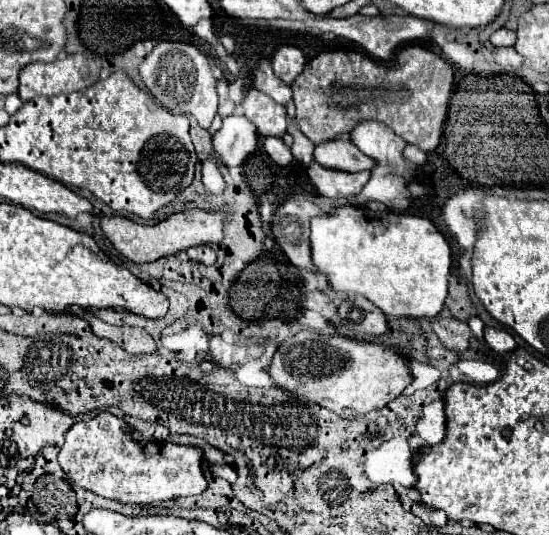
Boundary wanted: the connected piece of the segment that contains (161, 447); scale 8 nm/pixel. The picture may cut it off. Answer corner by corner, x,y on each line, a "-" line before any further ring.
98,413
74,423
58,451
58,463
72,483
120,503
150,505
166,499
200,495
206,487
204,451
196,445
180,445
156,439
136,439
134,429
112,413

